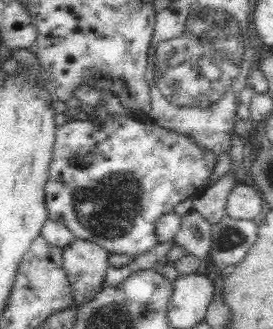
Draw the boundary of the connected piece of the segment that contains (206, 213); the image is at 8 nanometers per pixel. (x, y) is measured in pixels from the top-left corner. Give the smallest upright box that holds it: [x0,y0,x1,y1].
[193,173,236,225]

